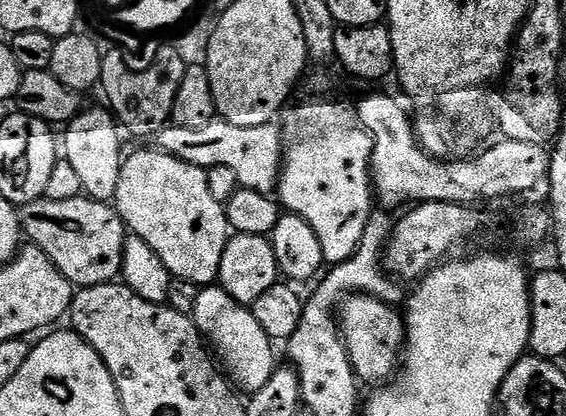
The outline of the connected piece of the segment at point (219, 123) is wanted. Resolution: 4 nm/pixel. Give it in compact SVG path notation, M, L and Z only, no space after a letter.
M214 118L209 125L201 125L201 129L185 129L168 125L154 136L156 148L189 165L201 168L224 167L237 177L240 188L244 191L256 191L262 195L271 195L279 186L279 172L283 165L285 135L279 132L278 122L265 125L238 127L226 123L224 119Z

